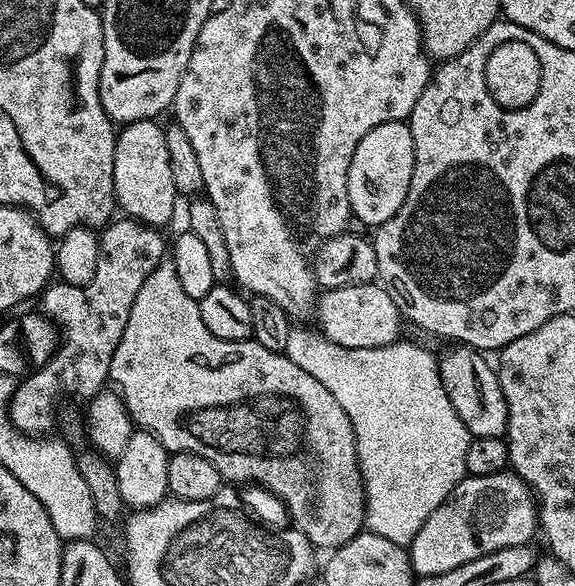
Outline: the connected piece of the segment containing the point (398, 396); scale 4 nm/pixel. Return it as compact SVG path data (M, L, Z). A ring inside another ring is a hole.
M293 326L283 354L287 355L290 361L294 361L294 365L298 365L298 369L306 369L306 373L310 373L310 377L322 381L322 385L326 385L326 389L330 389L330 393L334 393L338 405L342 405L342 409L346 409L346 413L350 417L352 428L356 434L356 452L360 458L360 472L364 478L364 513L367 530L387 539L411 541L418 533L418 529L422 529L426 517L430 517L430 513L434 513L434 509L438 509L438 505L442 505L448 499L451 491L466 477L464 470L466 449L474 437L468 432L466 425L462 425L462 417L458 417L458 413L454 413L454 405L450 405L450 397L446 397L437 356L435 354L432 356L426 348L419 347L416 343L404 343L405 341L397 341L374 349L350 349L332 343L324 338L323 334L317 333L315 330L313 330L314 332L307 331L304 327L307 326Z

